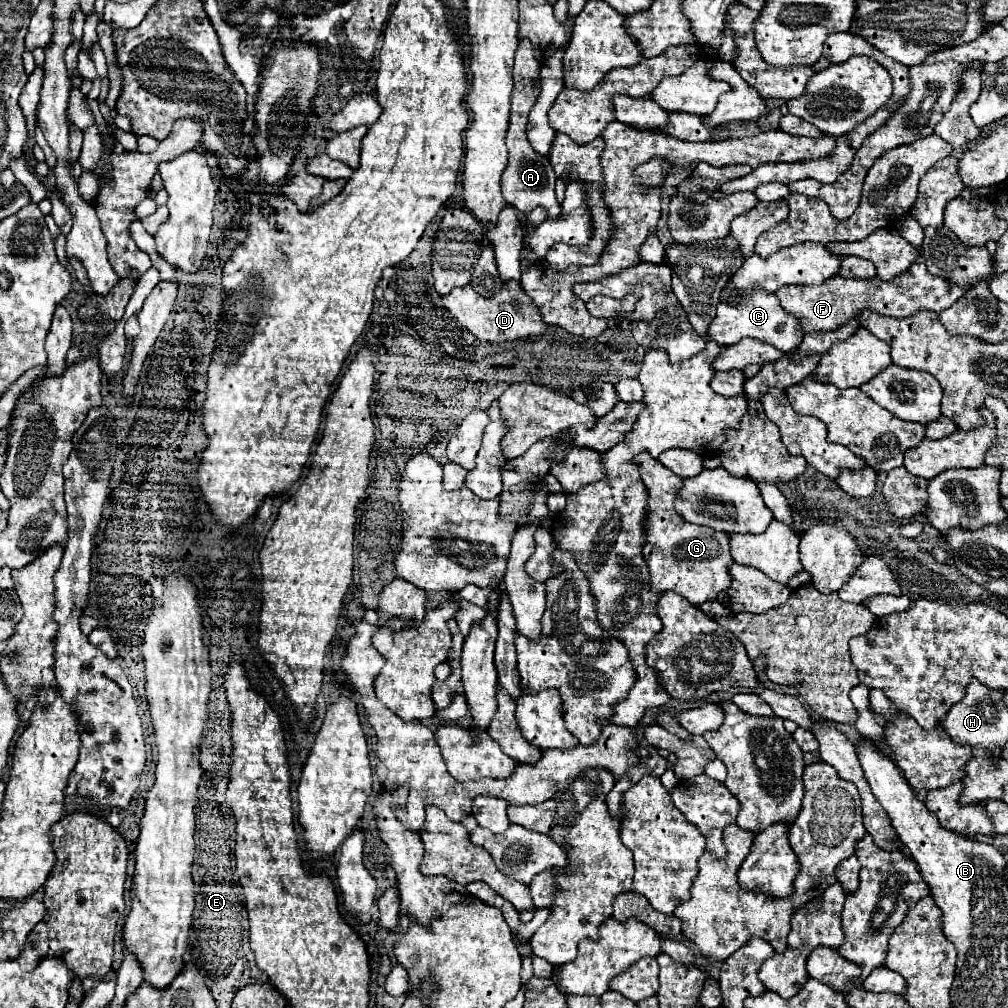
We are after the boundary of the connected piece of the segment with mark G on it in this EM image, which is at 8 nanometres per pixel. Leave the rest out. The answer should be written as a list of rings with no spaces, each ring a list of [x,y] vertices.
[[[649,453],[637,455],[635,461],[641,465],[641,477],[649,491],[649,515],[645,527],[647,541],[643,545],[643,557],[649,567],[651,589],[657,593],[675,591],[693,605],[715,601],[717,595],[729,589],[733,581],[729,575],[729,567],[733,565],[729,555],[729,533],[685,523],[685,519],[681,519],[675,509],[677,489],[681,489],[683,479],[653,459]]]

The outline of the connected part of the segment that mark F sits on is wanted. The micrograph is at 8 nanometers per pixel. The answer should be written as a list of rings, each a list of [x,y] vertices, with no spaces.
[[[915,261],[907,271],[903,271],[891,281],[877,279],[877,291],[871,279],[845,279],[841,275],[835,275],[827,279],[823,285],[785,285],[775,295],[781,307],[785,309],[785,313],[799,319],[803,333],[817,333],[817,331],[825,333],[843,327],[863,311],[875,311],[877,315],[895,317],[895,319],[905,319],[921,309],[941,313],[947,307],[951,307],[951,303],[959,299],[963,293],[965,291],[961,287],[947,283],[937,275],[931,275],[923,261]]]

